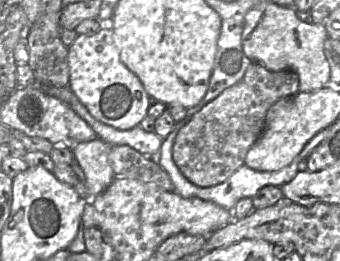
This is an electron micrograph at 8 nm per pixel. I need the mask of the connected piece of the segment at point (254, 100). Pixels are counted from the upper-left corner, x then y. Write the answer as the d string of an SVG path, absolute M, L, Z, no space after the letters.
M252 62L240 82L225 89L179 130L172 147L174 163L196 186L211 187L224 182L244 164L248 151L260 138L269 108L277 101L298 93L296 72L272 71Z

